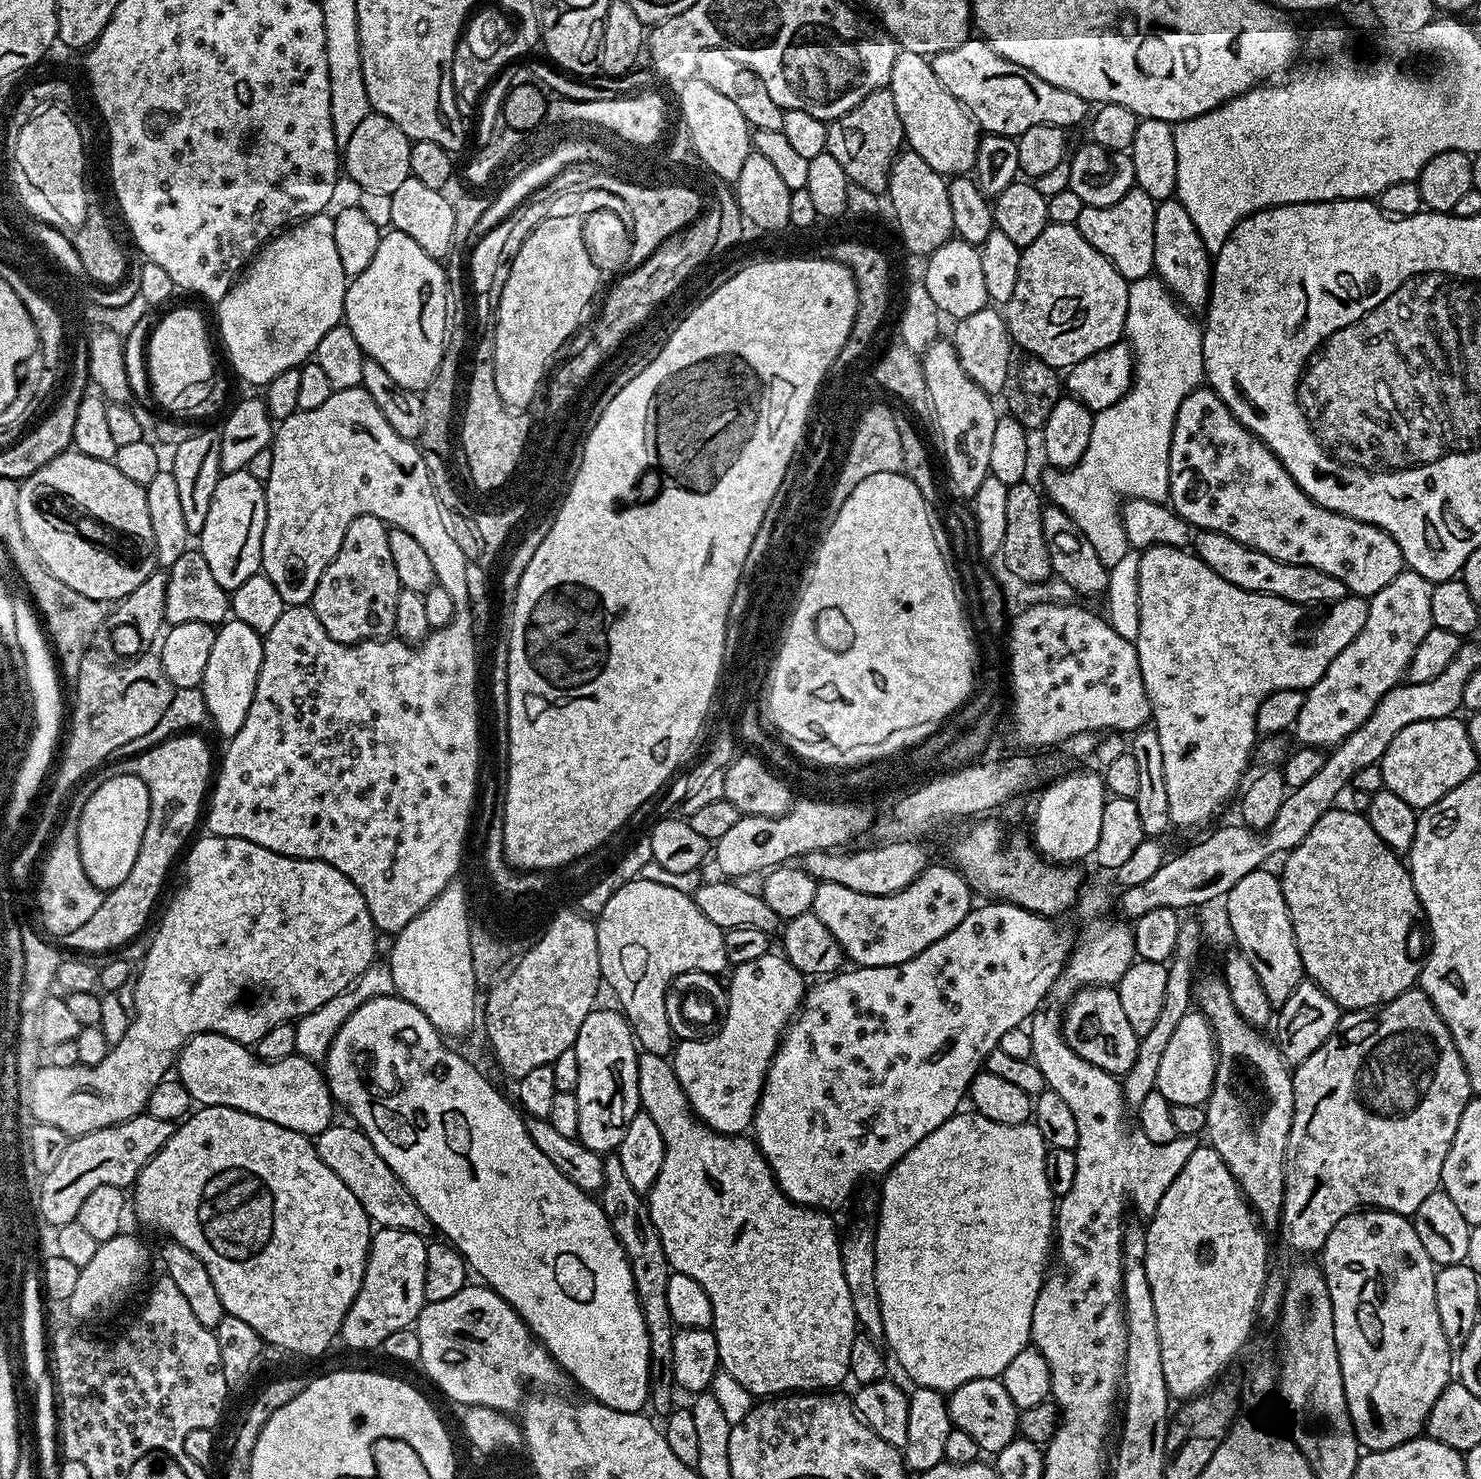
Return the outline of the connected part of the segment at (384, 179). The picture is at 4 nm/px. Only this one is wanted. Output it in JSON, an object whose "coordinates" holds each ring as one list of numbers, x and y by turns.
{"coordinates":[[369,111,354,134,350,134,350,142,342,146,342,168,359,190,375,190,382,194,392,194,412,175,410,170,410,150,413,141,390,118,380,112]]}

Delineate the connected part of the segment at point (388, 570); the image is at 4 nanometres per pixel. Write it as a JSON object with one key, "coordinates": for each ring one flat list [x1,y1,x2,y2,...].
{"coordinates":[[359,516,354,518,354,522,350,522,350,526,346,526,346,534,342,538,342,546,338,550,338,554,333,560,328,561,326,570,322,570,322,578,318,578,318,586,314,590,310,607,312,612,318,618,318,622,322,622,322,626,326,626,326,634,330,634,330,638,334,638,336,642,343,644,357,644,360,640,374,640,377,638,388,638,393,635,396,619,395,612,398,610,398,594,400,593,400,583,398,582,398,573,394,567,394,557,390,554,390,538,388,537,389,525,385,524,383,520,374,518,373,516]]}

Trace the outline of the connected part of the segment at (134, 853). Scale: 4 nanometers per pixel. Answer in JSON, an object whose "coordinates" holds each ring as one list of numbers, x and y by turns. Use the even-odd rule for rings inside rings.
{"coordinates":[[115,776,102,782,102,786,92,789,90,798,78,815,78,850,82,854,82,868,86,870,88,880,101,890,117,888,119,884,126,882,126,874,134,870,134,858,138,858,138,846,142,846,142,834,146,834,146,824,151,818,150,790,142,778]]}

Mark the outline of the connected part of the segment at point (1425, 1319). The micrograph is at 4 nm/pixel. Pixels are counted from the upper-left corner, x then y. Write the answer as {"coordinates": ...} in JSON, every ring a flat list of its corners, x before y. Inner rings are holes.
{"coordinates":[[1357,1210,1351,1212,1346,1218,1342,1218,1338,1226,1330,1230,1322,1249,1323,1256,1322,1271,1326,1286,1330,1290,1330,1302,1334,1310,1334,1342,1338,1346,1338,1358,1342,1366,1342,1382,1346,1390,1348,1413,1361,1445,1374,1452,1384,1452,1387,1448,1413,1440,1425,1431,1430,1410,1434,1410,1434,1402,1438,1402,1438,1394,1446,1390,1446,1386,1454,1376,1454,1350,1448,1344,1446,1334,1443,1333,1442,1322,1439,1320,1436,1309,1435,1276,1438,1268,1432,1263,1430,1256,1426,1254,1425,1247,1419,1242,1413,1221,1409,1217,1399,1216,1397,1212,1383,1210]]}

